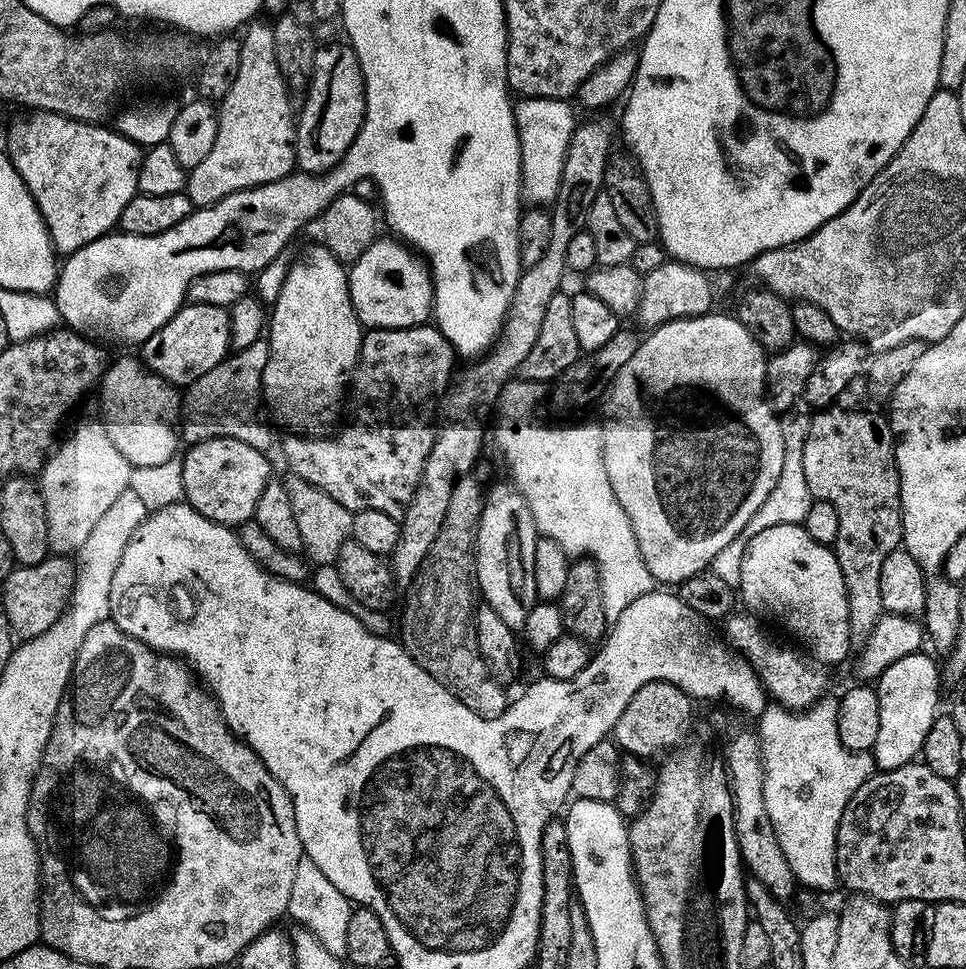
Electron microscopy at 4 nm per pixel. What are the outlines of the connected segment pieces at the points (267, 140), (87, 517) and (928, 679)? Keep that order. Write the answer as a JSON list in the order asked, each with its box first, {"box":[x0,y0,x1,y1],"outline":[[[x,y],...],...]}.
[{"box":[186,18,296,208],"outline":[[[256,18],[243,29],[239,37],[240,53],[238,78],[230,86],[230,94],[219,101],[218,138],[214,138],[214,147],[206,154],[203,162],[198,162],[186,176],[186,191],[196,208],[218,202],[235,192],[247,188],[256,188],[260,184],[269,184],[284,176],[292,175],[296,168],[296,129],[294,127],[294,104],[290,99],[288,87],[284,85],[282,70],[278,70],[278,58],[274,54],[274,30],[269,21]]]},{"box":[38,423,132,554],"outline":[[[107,423],[84,424],[76,436],[61,443],[49,455],[38,476],[46,502],[48,547],[56,554],[72,554],[86,541],[132,477],[132,463],[114,446]]]},{"box":[871,650,942,772],"outline":[[[924,650],[898,658],[878,677],[875,685],[878,694],[878,742],[874,742],[871,754],[881,772],[898,770],[913,763],[921,755],[924,739],[930,726],[936,721],[940,704],[940,680],[942,672]]]}]

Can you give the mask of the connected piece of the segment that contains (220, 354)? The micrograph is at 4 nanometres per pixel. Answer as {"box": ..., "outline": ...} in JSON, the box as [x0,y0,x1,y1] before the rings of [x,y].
{"box":[142,303,230,386],"outline":[[[185,303],[158,329],[142,346],[142,363],[156,376],[173,386],[191,386],[198,384],[214,366],[225,360],[230,352],[230,322],[228,309],[218,306],[202,306]]]}

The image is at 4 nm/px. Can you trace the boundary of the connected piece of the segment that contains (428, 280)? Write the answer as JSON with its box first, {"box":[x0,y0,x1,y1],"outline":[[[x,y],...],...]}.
{"box":[347,238,432,330],"outline":[[[377,238],[347,269],[354,314],[368,330],[413,328],[428,324],[432,316],[432,278],[427,263],[411,247],[392,240]]]}

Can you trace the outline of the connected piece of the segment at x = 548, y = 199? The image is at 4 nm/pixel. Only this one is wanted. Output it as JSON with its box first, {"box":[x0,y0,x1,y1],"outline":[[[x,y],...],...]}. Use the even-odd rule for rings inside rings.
{"box":[515,96,578,205],"outline":[[[529,96],[515,101],[516,129],[520,143],[520,190],[529,205],[551,205],[558,194],[558,182],[562,182],[562,162],[578,123],[578,117],[572,113],[572,106],[567,100]]]}

